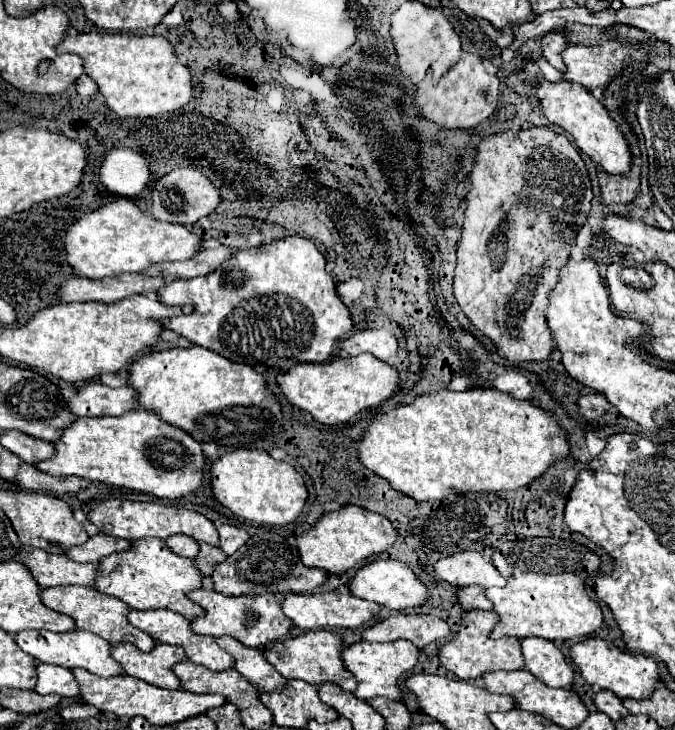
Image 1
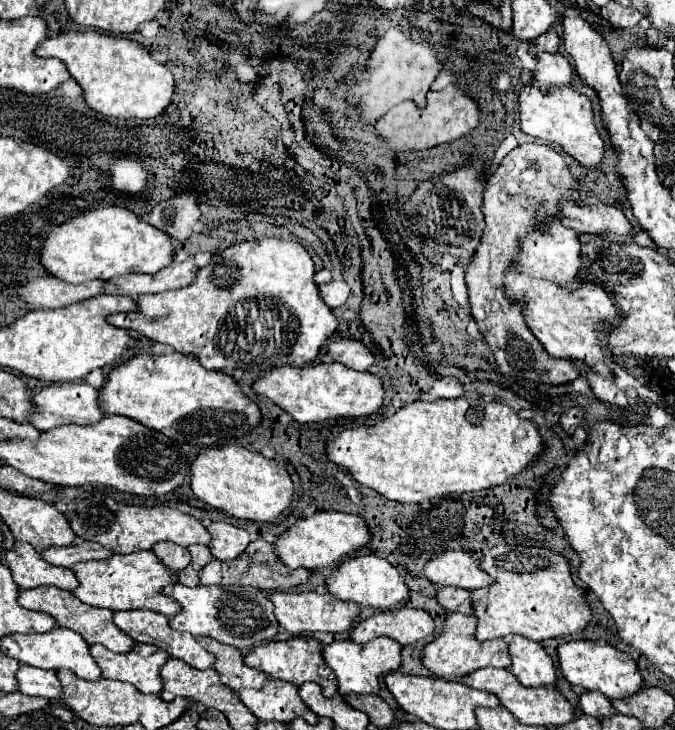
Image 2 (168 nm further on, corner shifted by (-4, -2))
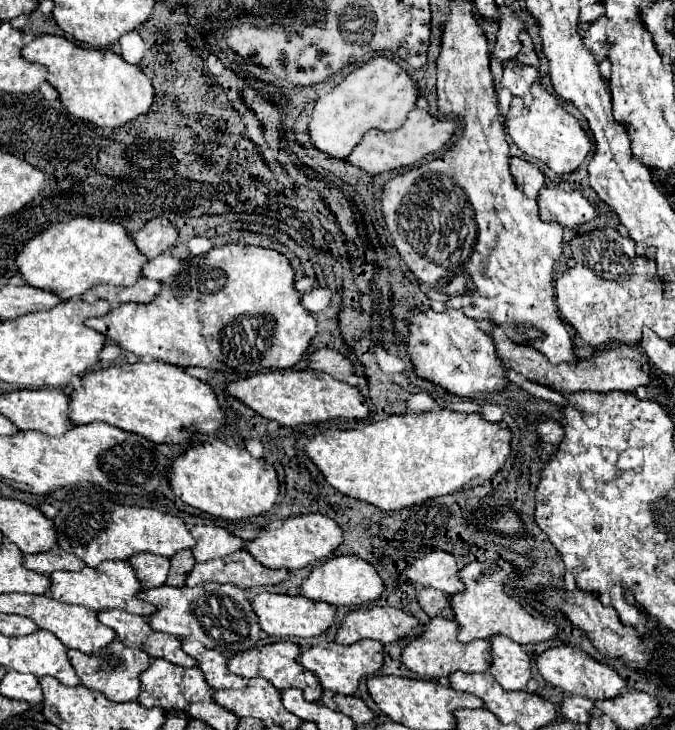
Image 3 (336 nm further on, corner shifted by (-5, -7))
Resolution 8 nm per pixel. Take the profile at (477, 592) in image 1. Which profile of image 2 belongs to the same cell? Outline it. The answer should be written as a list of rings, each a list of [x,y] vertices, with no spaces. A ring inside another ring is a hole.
[[[442,587],[442,589],[436,591],[436,601],[446,611],[456,611],[456,613],[472,615],[470,591],[466,591],[466,589],[460,589],[460,587]]]

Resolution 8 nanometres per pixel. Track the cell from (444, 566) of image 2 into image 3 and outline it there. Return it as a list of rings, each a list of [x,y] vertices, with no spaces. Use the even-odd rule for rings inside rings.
[[[443,550],[431,552],[429,556],[413,562],[405,574],[415,586],[431,586],[437,590],[443,590],[447,594],[463,592],[465,584],[459,576],[459,564],[455,562],[455,556]]]

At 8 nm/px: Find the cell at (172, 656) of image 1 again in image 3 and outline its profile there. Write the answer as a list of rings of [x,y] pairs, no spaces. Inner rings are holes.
[[[115,640],[109,648],[103,648],[103,652],[93,652],[93,654],[83,654],[79,650],[69,650],[67,652],[73,668],[79,674],[79,680],[83,686],[103,692],[109,700],[113,702],[133,702],[141,694],[141,674],[145,668],[151,664],[151,656],[143,652],[141,648],[129,648]]]

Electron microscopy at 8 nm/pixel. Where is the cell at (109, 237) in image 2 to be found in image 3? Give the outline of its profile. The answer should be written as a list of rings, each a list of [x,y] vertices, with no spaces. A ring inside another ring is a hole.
[[[85,216],[49,226],[45,232],[31,238],[17,256],[19,272],[27,284],[51,290],[67,300],[99,284],[133,286],[143,278],[143,266],[147,262],[145,254],[121,224]]]

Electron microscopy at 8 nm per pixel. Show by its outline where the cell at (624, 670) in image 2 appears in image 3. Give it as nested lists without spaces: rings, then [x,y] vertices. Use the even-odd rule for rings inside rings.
[[[557,646],[557,648],[545,650],[537,658],[537,668],[539,668],[541,676],[549,684],[561,688],[563,694],[585,696],[585,698],[591,698],[593,702],[613,698],[613,696],[617,696],[627,686],[627,682],[615,672],[613,666],[595,660],[587,652],[583,652],[581,648],[573,648],[573,646]]]

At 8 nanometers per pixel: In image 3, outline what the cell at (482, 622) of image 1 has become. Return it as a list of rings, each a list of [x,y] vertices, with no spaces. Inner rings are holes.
[[[431,618],[427,630],[423,636],[407,644],[403,650],[403,664],[409,666],[409,670],[417,672],[421,678],[443,678],[451,676],[457,670],[463,672],[487,672],[493,660],[491,642],[489,640],[473,640],[469,644],[463,644],[457,640],[459,624],[447,618]]]

